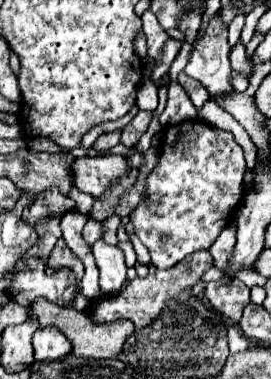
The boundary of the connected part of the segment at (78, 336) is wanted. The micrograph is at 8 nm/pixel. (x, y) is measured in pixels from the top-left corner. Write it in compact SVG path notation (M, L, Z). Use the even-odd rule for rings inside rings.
M45 298L29 306L29 318L37 318L39 326L55 326L57 330L61 330L67 336L67 340L73 344L73 356L81 358L115 358L121 352L125 338L133 332L133 322L129 320L95 324L89 322L85 312L77 312L73 306L53 306L53 302Z

